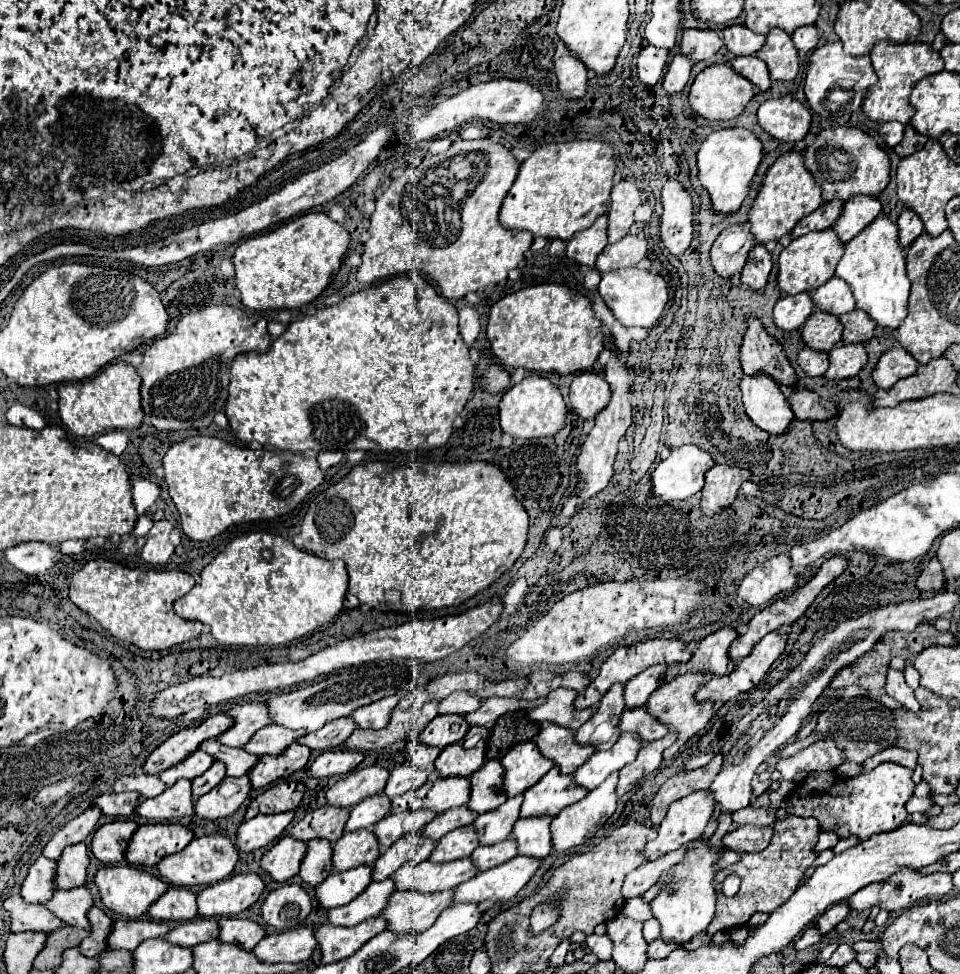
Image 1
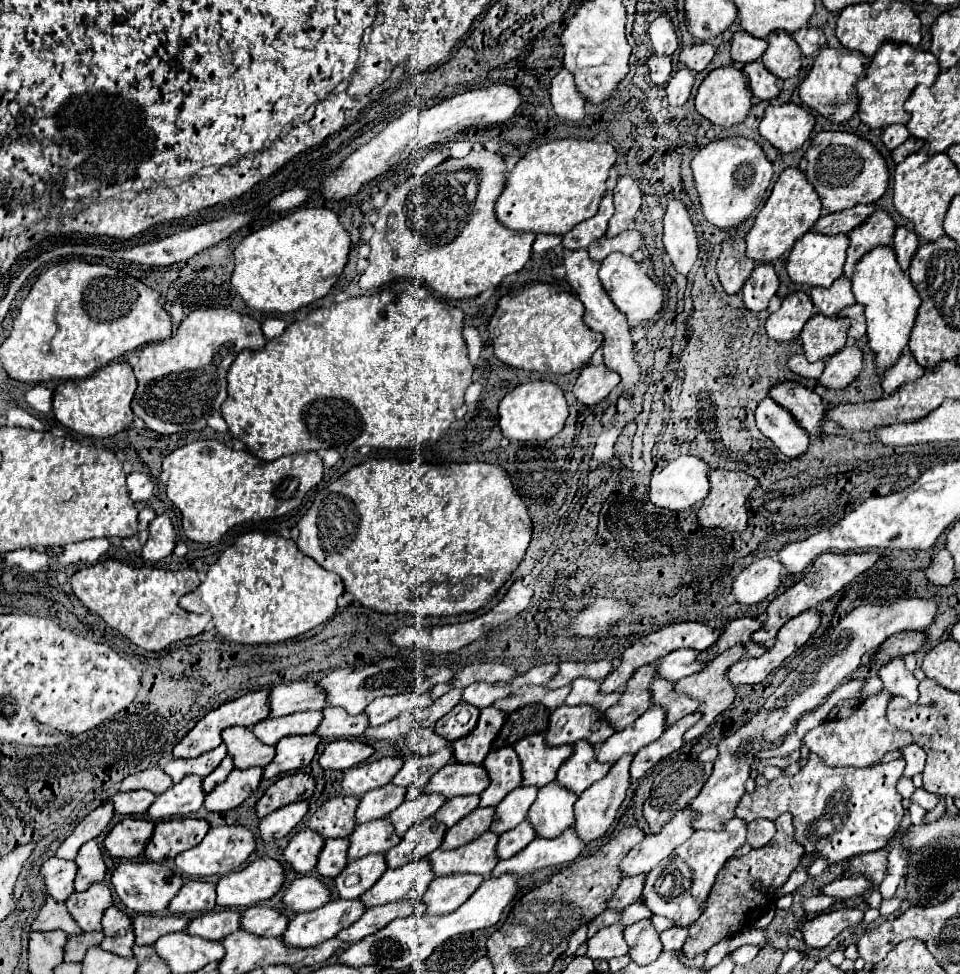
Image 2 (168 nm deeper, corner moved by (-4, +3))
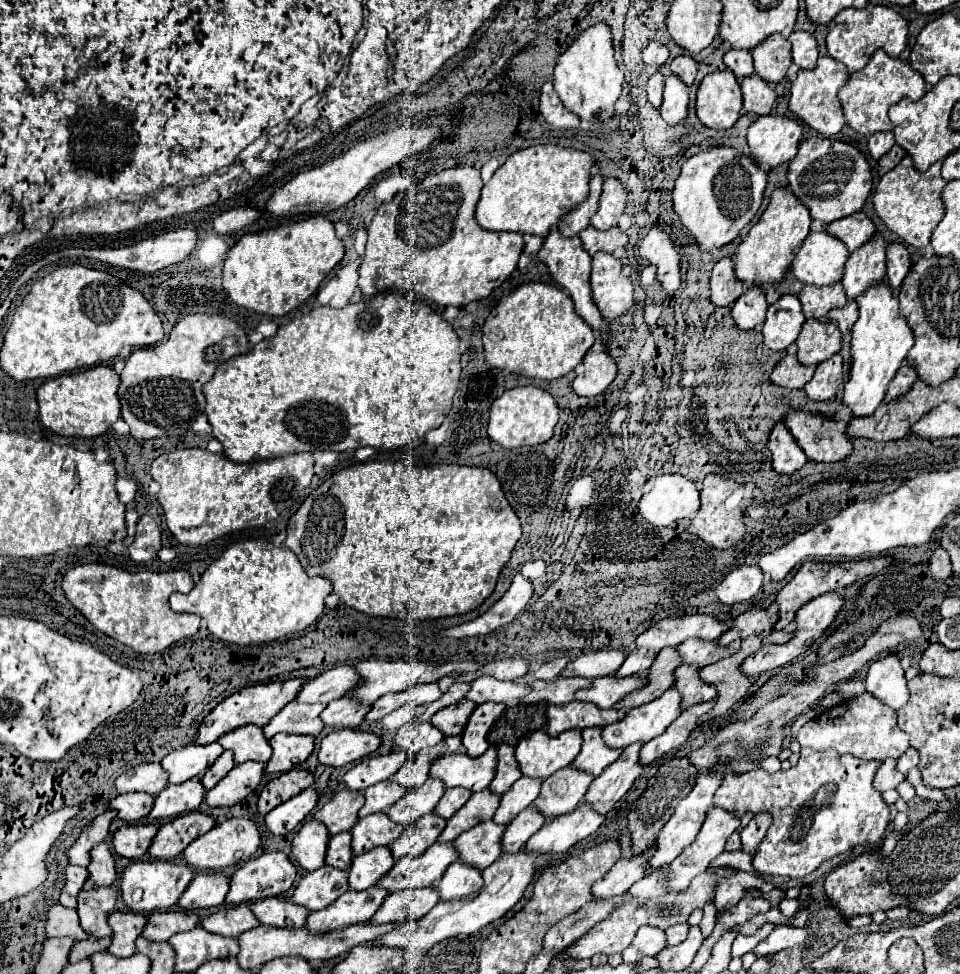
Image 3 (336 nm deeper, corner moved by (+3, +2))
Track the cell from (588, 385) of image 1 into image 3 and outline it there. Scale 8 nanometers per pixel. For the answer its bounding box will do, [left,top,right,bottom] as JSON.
[572,351,616,397]

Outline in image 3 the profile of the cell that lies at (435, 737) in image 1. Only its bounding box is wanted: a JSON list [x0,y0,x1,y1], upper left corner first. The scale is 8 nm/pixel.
[430,699,476,737]

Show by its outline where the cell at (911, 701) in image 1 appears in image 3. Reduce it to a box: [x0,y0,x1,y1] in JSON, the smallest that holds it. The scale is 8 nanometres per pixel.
[864,655,910,709]

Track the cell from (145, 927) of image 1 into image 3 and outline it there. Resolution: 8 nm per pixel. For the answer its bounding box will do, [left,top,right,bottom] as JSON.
[142,911,200,941]

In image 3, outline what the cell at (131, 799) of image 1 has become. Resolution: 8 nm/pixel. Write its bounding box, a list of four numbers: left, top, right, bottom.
[110,793,154,823]

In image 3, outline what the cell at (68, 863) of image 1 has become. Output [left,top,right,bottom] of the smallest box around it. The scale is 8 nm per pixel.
[84,843,116,891]

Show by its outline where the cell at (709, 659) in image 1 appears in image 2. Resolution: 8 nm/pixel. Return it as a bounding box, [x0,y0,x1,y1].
[713,618,765,658]

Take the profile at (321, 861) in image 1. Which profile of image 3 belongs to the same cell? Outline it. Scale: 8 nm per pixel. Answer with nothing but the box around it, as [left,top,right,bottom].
[326,833,352,869]

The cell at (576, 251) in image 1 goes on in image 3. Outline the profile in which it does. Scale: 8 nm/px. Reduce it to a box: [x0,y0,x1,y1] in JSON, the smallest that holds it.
[558,175,604,239]

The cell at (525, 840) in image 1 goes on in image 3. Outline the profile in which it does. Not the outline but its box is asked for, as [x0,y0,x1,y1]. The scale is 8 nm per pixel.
[532,767,594,821]

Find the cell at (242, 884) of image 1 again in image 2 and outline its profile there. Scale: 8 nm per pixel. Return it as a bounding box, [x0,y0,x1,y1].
[217,858,285,908]

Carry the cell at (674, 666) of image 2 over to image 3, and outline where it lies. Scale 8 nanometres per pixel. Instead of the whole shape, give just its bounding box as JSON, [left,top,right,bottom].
[676,639,740,667]

